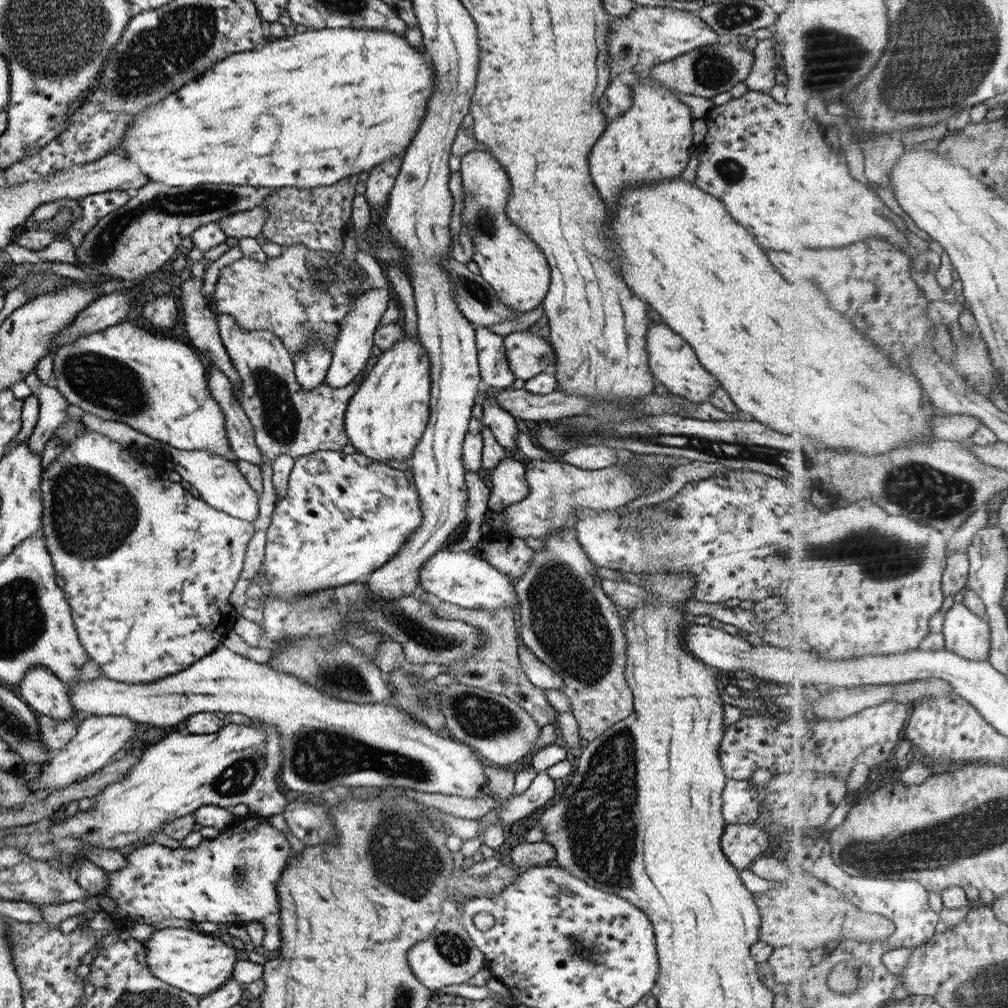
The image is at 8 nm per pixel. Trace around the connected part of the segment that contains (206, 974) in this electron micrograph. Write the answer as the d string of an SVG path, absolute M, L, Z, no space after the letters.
M152 928L152 933L143 941L146 949L146 963L150 973L159 980L162 980L169 986L198 996L213 992L218 986L221 986L232 974L233 965L240 957L238 952L228 943L224 936L219 934L209 935L203 932L192 931L183 928Z

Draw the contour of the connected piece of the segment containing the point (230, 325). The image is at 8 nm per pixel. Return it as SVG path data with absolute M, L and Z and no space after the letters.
M216 313L216 325L220 341L233 364L241 385L232 385L232 393L248 416L254 432L254 441L258 451L273 460L278 454L288 454L294 459L320 450L341 451L348 444L343 428L343 415L349 399L355 394L357 384L346 384L341 388L331 388L323 381L312 389L301 389L296 381L292 358L278 336L270 330L255 329L244 331L234 323L232 316Z

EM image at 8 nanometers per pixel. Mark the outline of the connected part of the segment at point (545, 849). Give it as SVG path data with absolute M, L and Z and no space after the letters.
M546 842L520 843L509 850L510 865L516 869L546 866L553 863L555 850Z

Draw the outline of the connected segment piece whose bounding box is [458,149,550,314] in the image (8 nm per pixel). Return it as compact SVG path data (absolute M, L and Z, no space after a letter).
M473 149L461 156L459 174L463 191L459 218L461 228L472 240L472 257L482 276L495 294L516 314L533 310L548 291L550 270L539 247L517 226L507 220L505 207L510 195L510 182L504 168L484 151Z

